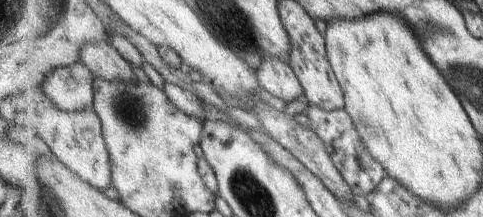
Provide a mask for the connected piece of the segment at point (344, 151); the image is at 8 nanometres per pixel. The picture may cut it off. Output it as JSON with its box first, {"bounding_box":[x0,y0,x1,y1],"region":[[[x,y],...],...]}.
{"bounding_box":[305,103,388,197],"region":[[[309,103],[305,114],[311,122],[310,128],[322,137],[328,155],[332,157],[332,161],[340,171],[340,175],[350,185],[351,191],[365,197],[370,195],[380,185],[381,180],[384,180],[388,171],[364,145],[364,139],[362,139],[358,127],[356,127],[352,115],[345,108],[328,111],[311,103]]]}

